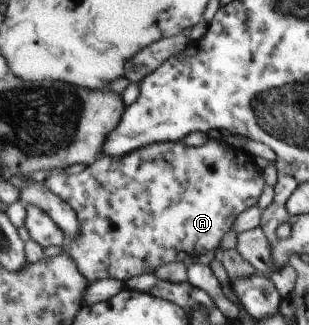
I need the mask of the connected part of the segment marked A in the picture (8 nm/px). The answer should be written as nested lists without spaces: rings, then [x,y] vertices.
[[[209,139],[205,143],[202,143],[200,147],[186,147],[181,142],[159,142],[146,145],[142,149],[136,149],[128,155],[122,155],[122,157],[112,157],[112,155],[103,155],[96,164],[86,166],[81,173],[70,174],[68,173],[54,173],[48,175],[44,181],[46,187],[56,193],[56,195],[62,197],[70,206],[76,211],[78,220],[80,221],[80,227],[82,227],[82,233],[80,237],[76,239],[65,239],[63,230],[54,222],[54,219],[41,209],[39,206],[31,205],[30,203],[24,204],[26,210],[25,228],[28,230],[31,240],[40,243],[45,249],[51,246],[62,246],[65,248],[65,253],[75,259],[78,263],[80,272],[91,283],[98,282],[99,280],[106,279],[120,279],[120,281],[128,282],[132,277],[140,276],[146,273],[155,273],[160,267],[164,266],[164,263],[182,262],[186,257],[196,257],[196,255],[202,255],[206,251],[212,251],[216,249],[216,245],[220,243],[220,239],[224,237],[224,233],[232,227],[236,215],[240,215],[240,211],[246,211],[250,209],[260,191],[262,191],[262,185],[265,185],[262,181],[262,177],[256,173],[257,167],[254,167],[254,163],[250,161],[250,155],[246,151],[236,151],[236,148],[228,145],[225,142],[217,142],[216,140]]]

